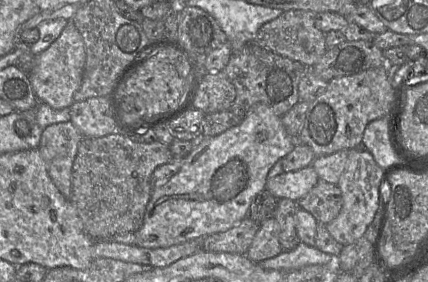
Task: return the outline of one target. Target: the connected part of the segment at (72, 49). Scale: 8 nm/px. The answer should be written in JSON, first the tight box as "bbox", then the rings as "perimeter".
{"bbox":[28,20,86,109],"perimeter":[[[69,20],[60,36],[52,45],[35,55],[34,66],[28,73],[33,91],[40,103],[47,103],[53,109],[69,108],[74,101],[74,94],[81,87],[86,62],[86,49],[82,35]]]}

